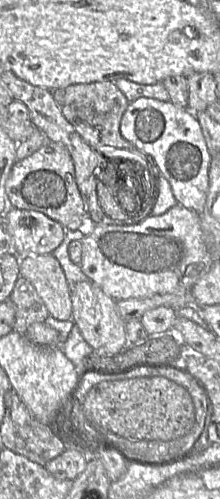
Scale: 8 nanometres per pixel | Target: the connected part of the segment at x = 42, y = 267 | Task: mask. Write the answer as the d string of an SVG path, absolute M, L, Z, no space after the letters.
M52 254L20 257L20 277L27 279L45 304L49 316L67 321L72 317L71 285Z

